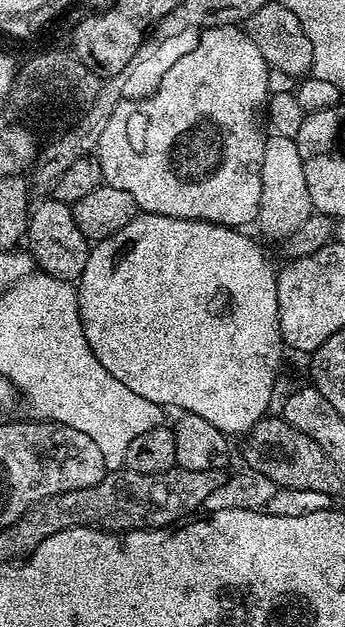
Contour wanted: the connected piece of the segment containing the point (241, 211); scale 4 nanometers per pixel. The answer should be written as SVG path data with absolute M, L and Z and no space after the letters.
M236 25L216 26L213 29L205 29L197 36L197 46L188 55L183 55L170 71L166 72L157 87L157 91L144 100L123 100L117 103L116 110L110 115L110 123L106 131L102 132L98 146L98 156L105 185L118 187L118 191L126 191L130 199L134 199L137 210L140 213L153 213L154 215L166 215L178 219L190 219L191 221L209 221L219 225L233 227L248 227L257 220L260 215L260 200L262 199L262 155L264 154L264 142L266 133L260 130L260 121L256 118L256 109L263 110L270 96L268 89L268 76L270 70L262 59L262 51L254 47L254 43L248 38L247 32Z

